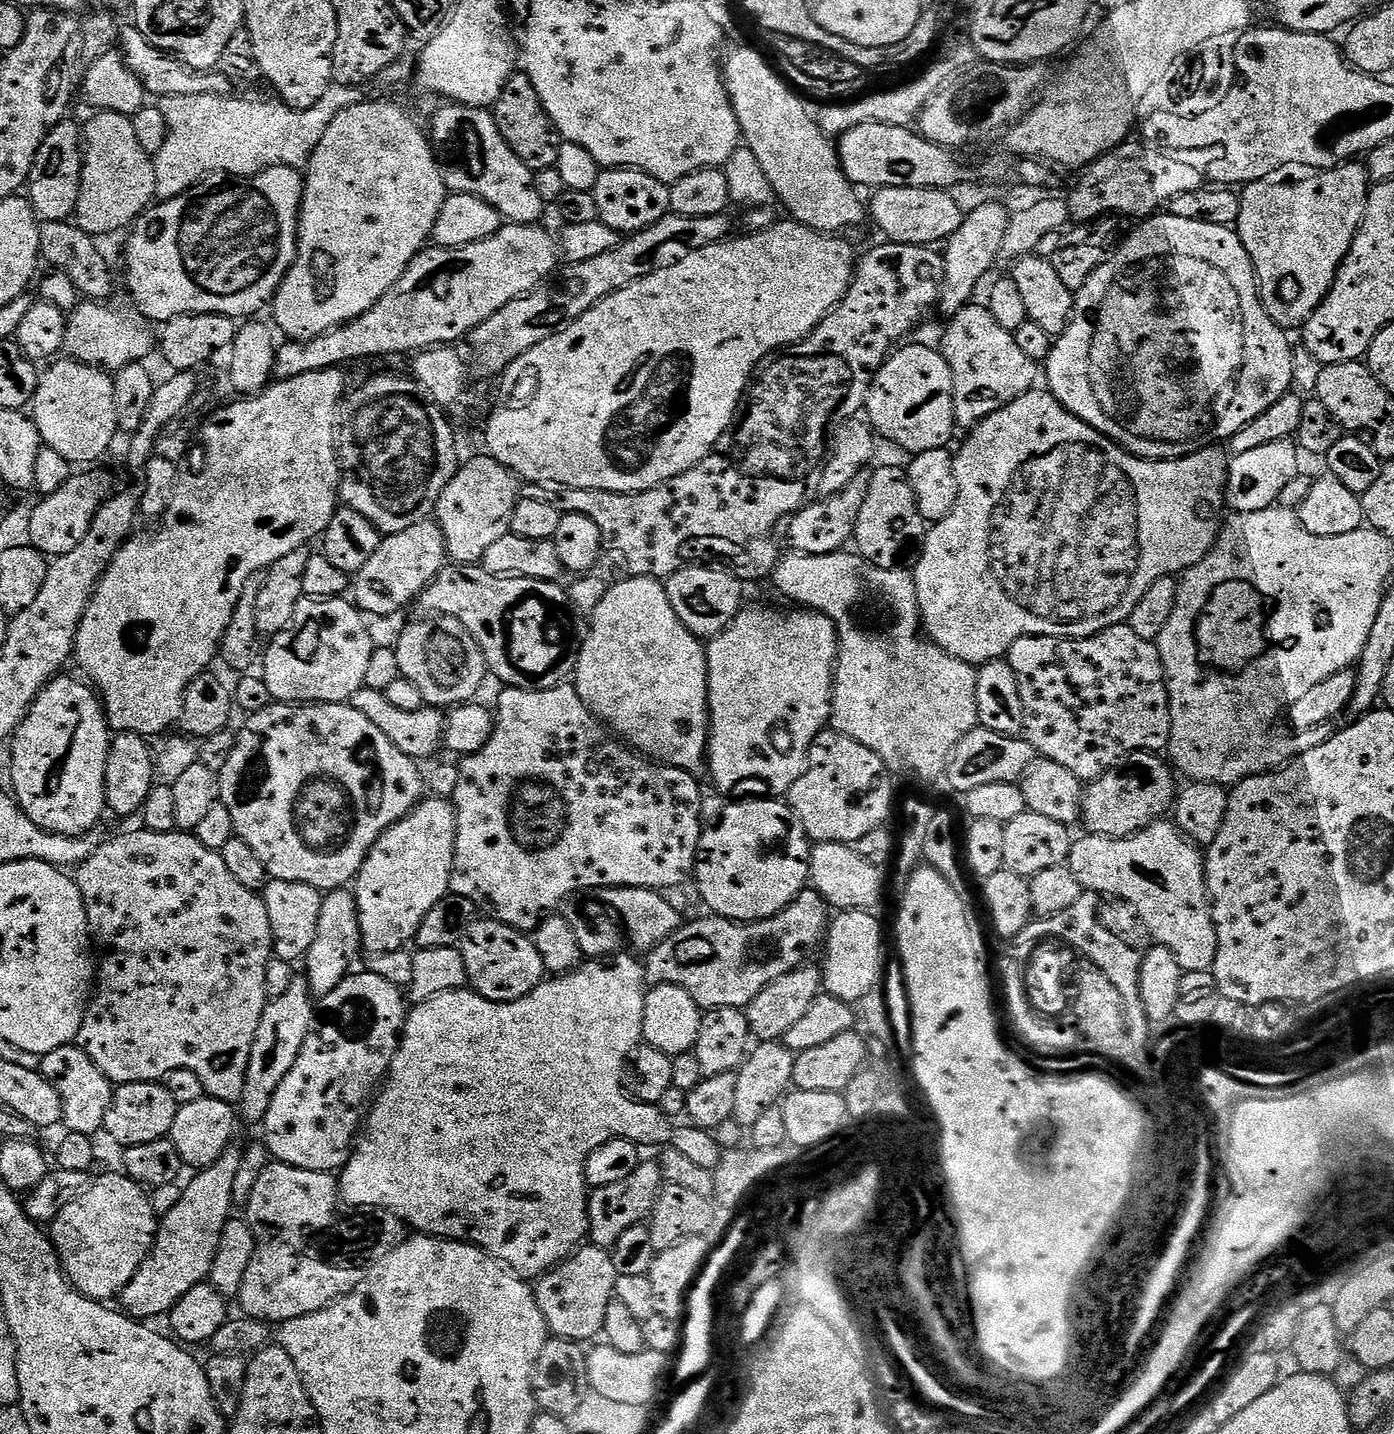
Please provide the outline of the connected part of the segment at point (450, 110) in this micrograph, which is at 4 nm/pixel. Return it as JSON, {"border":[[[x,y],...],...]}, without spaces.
{"border":[[[455,102],[441,103],[441,108],[432,116],[432,132],[430,131],[430,143],[436,153],[439,164],[438,171],[444,180],[444,187],[449,193],[470,194],[490,202],[501,214],[505,221],[514,224],[535,224],[546,212],[546,206],[538,190],[534,190],[534,172],[510,150],[506,138],[496,125],[496,117],[488,108],[472,108],[469,104],[458,104]]]}

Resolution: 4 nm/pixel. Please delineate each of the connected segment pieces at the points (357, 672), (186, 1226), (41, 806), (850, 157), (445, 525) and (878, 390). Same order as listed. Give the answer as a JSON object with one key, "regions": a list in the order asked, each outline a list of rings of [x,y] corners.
{"regions":[[[[301,597],[290,626],[271,637],[262,654],[260,674],[266,686],[270,686],[273,701],[281,704],[349,703],[352,695],[364,687],[370,654],[376,647],[363,619],[363,613],[349,599]]],[[[230,1146],[208,1168],[201,1168],[187,1185],[183,1185],[178,1206],[167,1212],[159,1221],[156,1240],[152,1250],[134,1274],[134,1278],[124,1287],[118,1300],[127,1315],[140,1322],[151,1321],[151,1316],[163,1317],[194,1286],[205,1283],[212,1275],[214,1254],[218,1250],[218,1238],[222,1226],[230,1218],[228,1212],[234,1208],[234,1178],[242,1163],[244,1148]]],[[[61,674],[37,694],[27,716],[10,737],[12,744],[12,788],[14,799],[26,818],[47,832],[63,836],[87,836],[106,812],[104,787],[110,729],[97,689],[79,675]]],[[[889,124],[854,126],[838,137],[838,155],[840,168],[846,174],[848,181],[861,189],[906,186],[956,190],[959,184],[968,184],[972,180],[971,166],[963,164],[956,157],[959,155],[932,144],[911,127],[899,128]]],[[[487,454],[476,456],[459,465],[454,478],[442,490],[436,503],[434,519],[444,535],[444,551],[449,561],[457,564],[480,564],[486,550],[498,538],[512,531],[514,506],[521,499],[517,477]]],[[[924,344],[904,347],[897,347],[885,360],[884,365],[875,369],[872,384],[868,388],[866,413],[868,412],[869,417],[867,416],[867,419],[881,437],[884,435],[886,439],[893,440],[898,447],[905,448],[908,454],[948,448],[951,445],[952,428],[957,427],[950,366],[946,362],[943,351],[936,349],[935,352],[934,349],[927,348]]]]}

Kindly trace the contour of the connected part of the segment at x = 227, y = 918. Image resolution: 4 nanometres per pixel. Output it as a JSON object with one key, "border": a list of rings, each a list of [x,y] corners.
{"border":[[[124,832],[113,840],[97,843],[94,854],[86,858],[75,869],[74,879],[86,906],[88,931],[97,949],[104,951],[104,957],[98,960],[98,987],[88,1005],[82,1026],[75,1038],[75,1045],[81,1048],[106,1074],[113,1085],[151,1084],[160,1082],[174,1070],[194,1070],[202,1082],[205,1093],[227,1104],[239,1105],[242,1098],[242,1086],[246,1086],[246,1066],[250,1066],[250,1050],[258,1034],[258,1022],[264,1013],[269,999],[266,994],[266,966],[274,959],[272,951],[272,931],[270,918],[266,914],[263,899],[257,893],[246,890],[234,879],[234,874],[222,862],[219,852],[210,850],[198,842],[194,834],[181,832]]]}

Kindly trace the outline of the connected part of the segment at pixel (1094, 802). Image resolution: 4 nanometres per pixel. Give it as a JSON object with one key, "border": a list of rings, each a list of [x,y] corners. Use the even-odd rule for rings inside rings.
{"border":[[[1132,752],[1126,757],[1126,762],[1117,764],[1091,781],[1085,787],[1084,800],[1080,804],[1082,824],[1088,827],[1085,829],[1098,836],[1119,838],[1141,832],[1157,818],[1163,817],[1160,815],[1173,807],[1178,783],[1169,761],[1160,759],[1164,758],[1151,752]]]}

